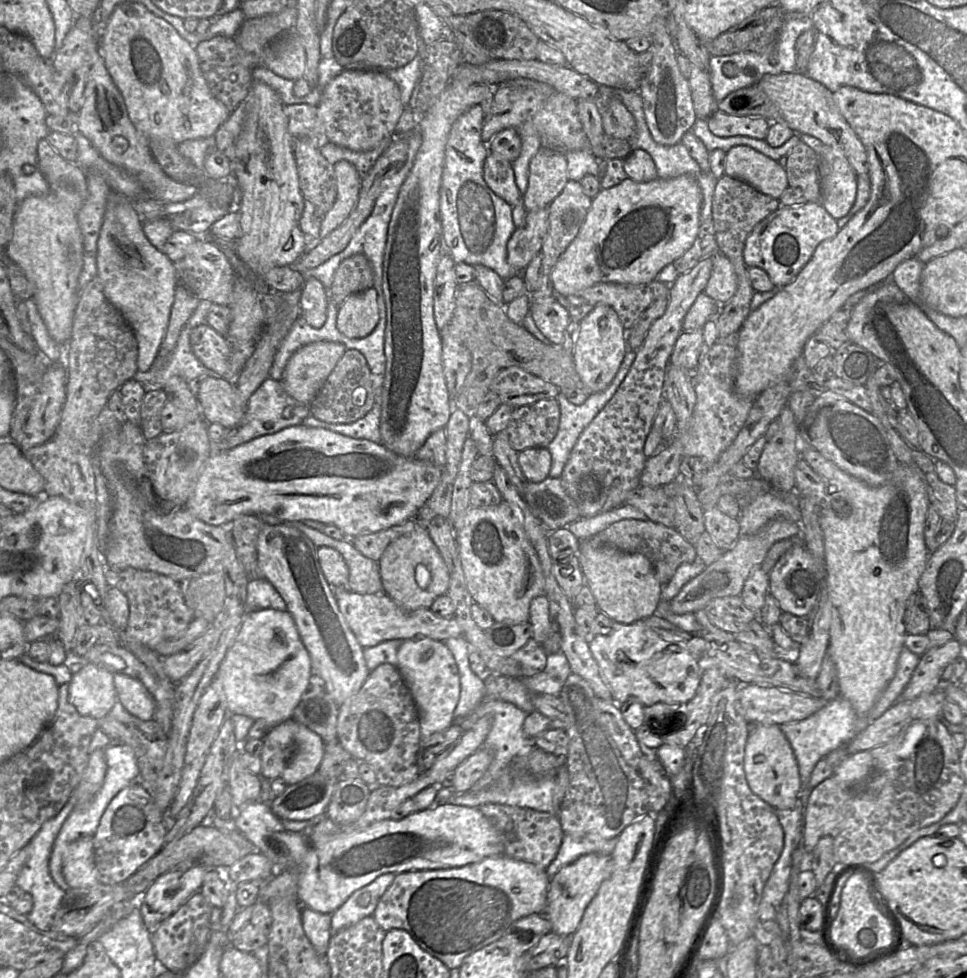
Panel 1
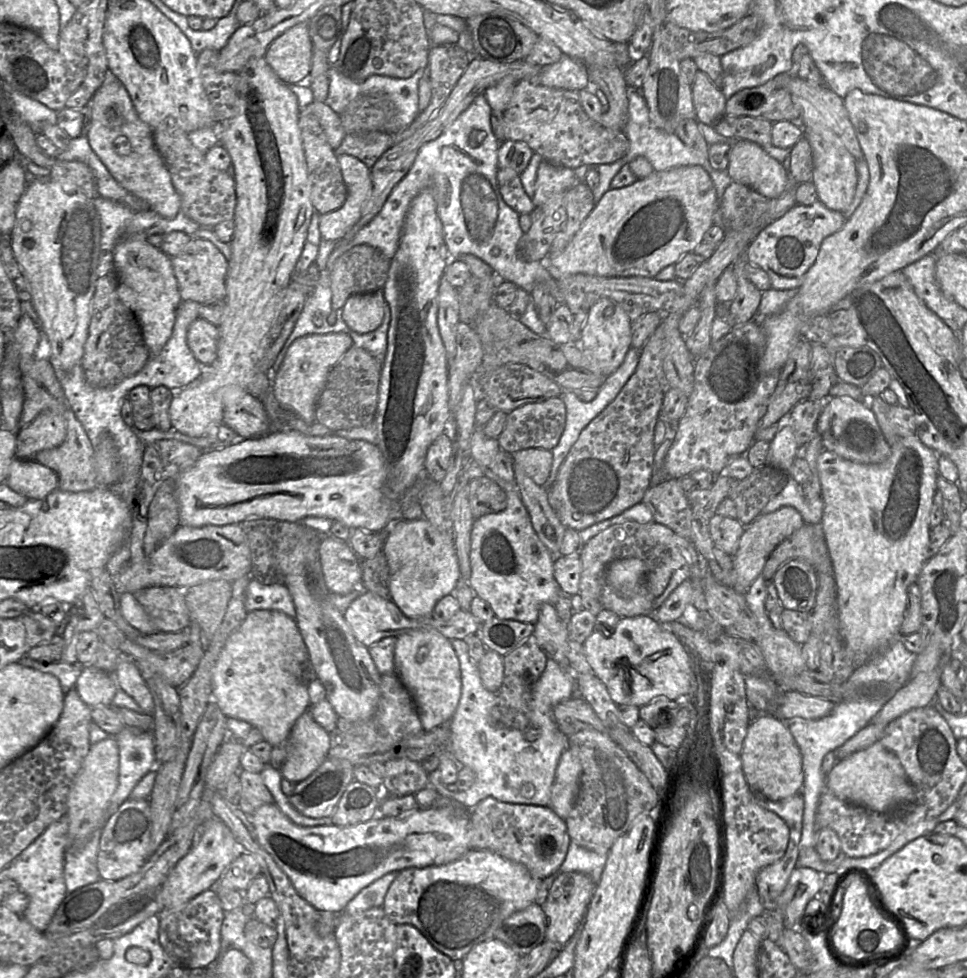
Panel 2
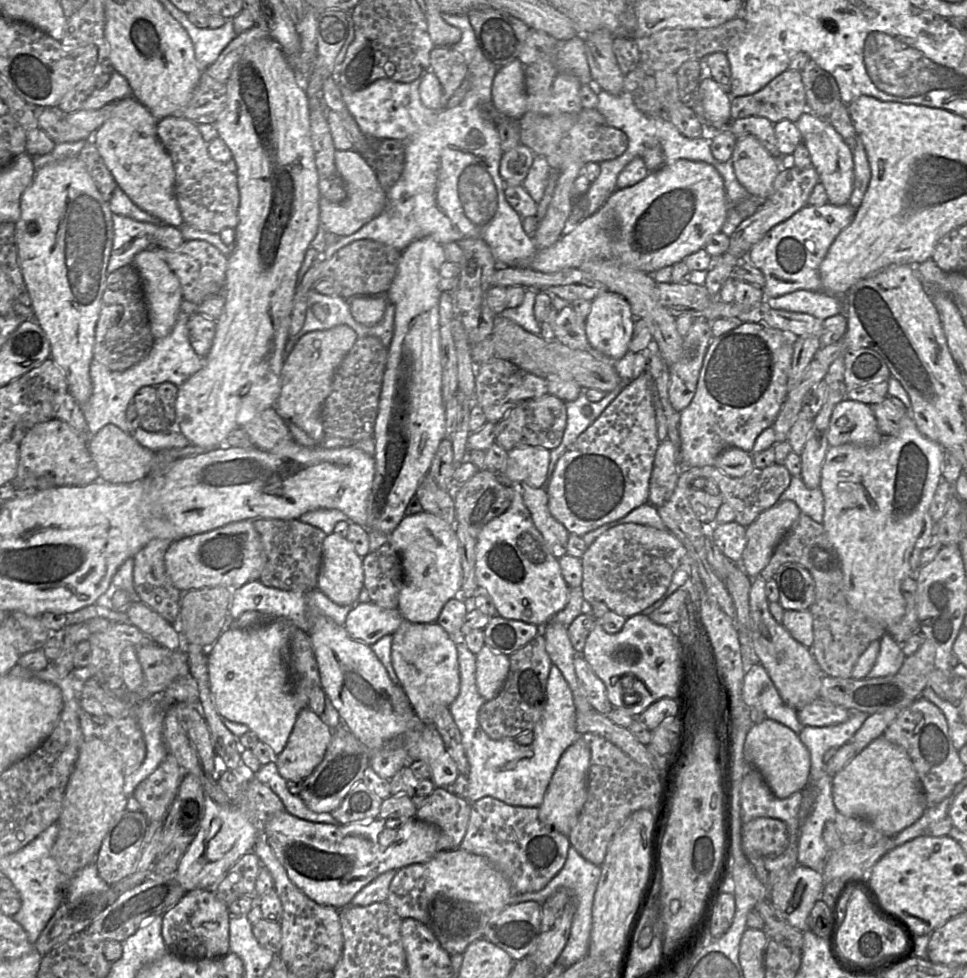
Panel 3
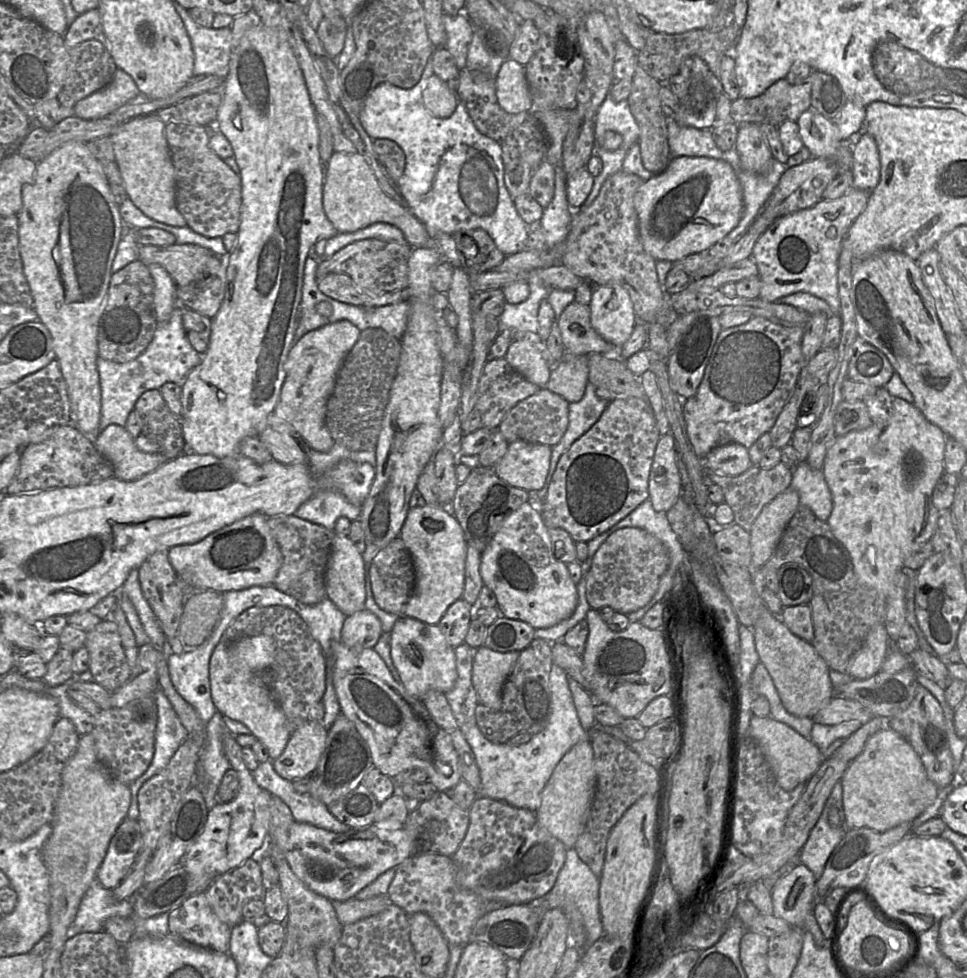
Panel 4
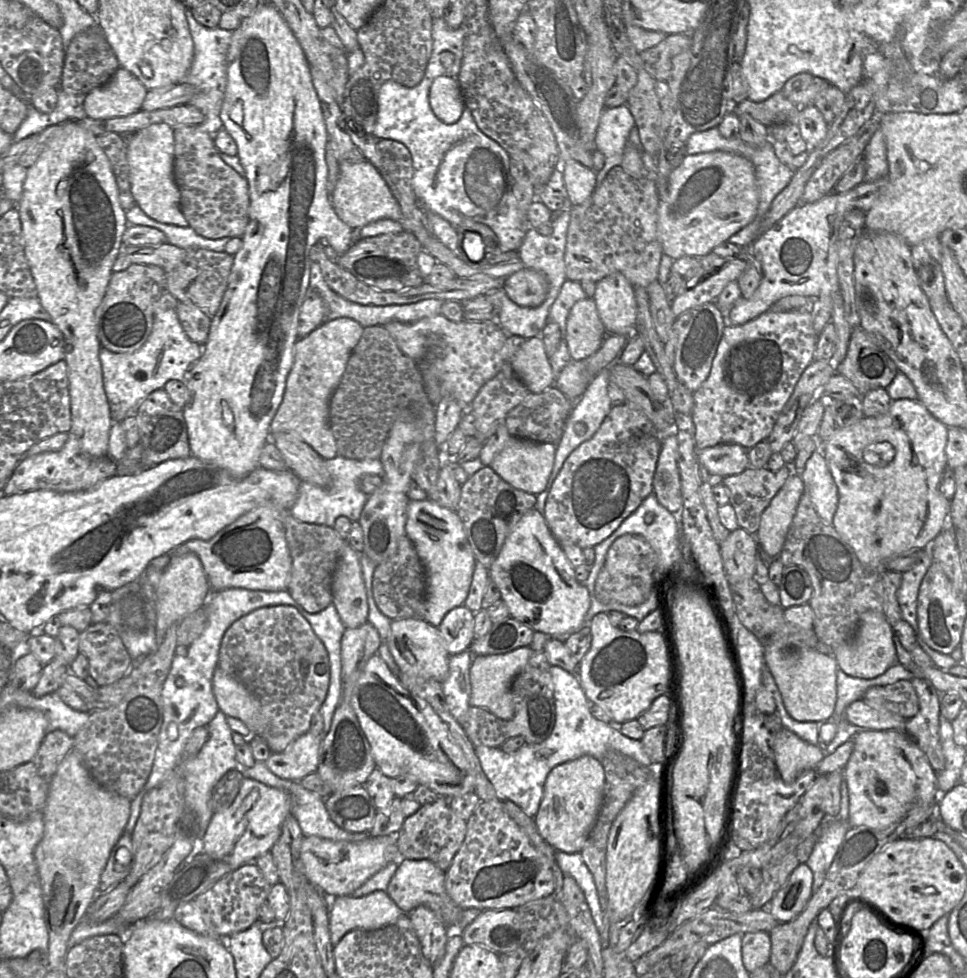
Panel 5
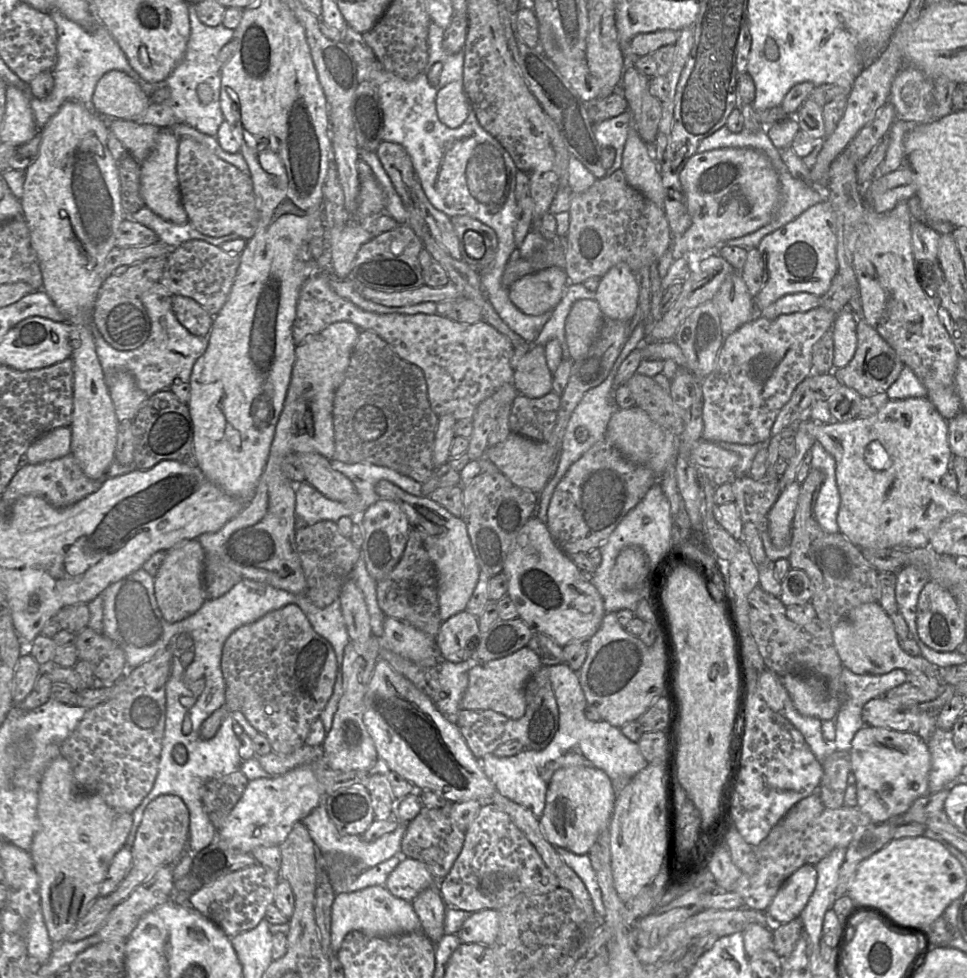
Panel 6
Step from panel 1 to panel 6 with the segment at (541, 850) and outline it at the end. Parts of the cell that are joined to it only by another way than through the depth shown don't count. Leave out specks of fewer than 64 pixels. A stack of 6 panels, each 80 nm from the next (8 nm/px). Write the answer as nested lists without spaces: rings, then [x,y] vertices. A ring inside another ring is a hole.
[[[482,802],[478,814],[465,831],[464,844],[459,856],[449,873],[438,881],[438,890],[445,905],[471,913],[484,909],[499,910],[518,894],[546,894],[559,886],[557,877],[511,817],[491,802]]]

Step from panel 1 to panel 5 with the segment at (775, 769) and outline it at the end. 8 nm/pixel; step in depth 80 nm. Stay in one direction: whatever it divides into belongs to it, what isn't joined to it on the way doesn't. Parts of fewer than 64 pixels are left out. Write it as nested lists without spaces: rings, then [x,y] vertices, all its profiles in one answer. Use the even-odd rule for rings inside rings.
[[[785,727],[773,737],[772,750],[777,772],[785,783],[792,783],[807,769],[816,769],[824,758],[819,746],[800,739]]]

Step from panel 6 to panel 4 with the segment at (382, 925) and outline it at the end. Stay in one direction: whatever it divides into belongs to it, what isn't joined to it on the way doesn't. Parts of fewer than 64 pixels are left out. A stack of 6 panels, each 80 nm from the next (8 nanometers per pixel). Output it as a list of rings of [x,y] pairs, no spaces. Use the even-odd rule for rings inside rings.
[[[388,895],[360,901],[352,898],[347,901],[333,903],[336,915],[343,926],[377,915],[392,904]]]

